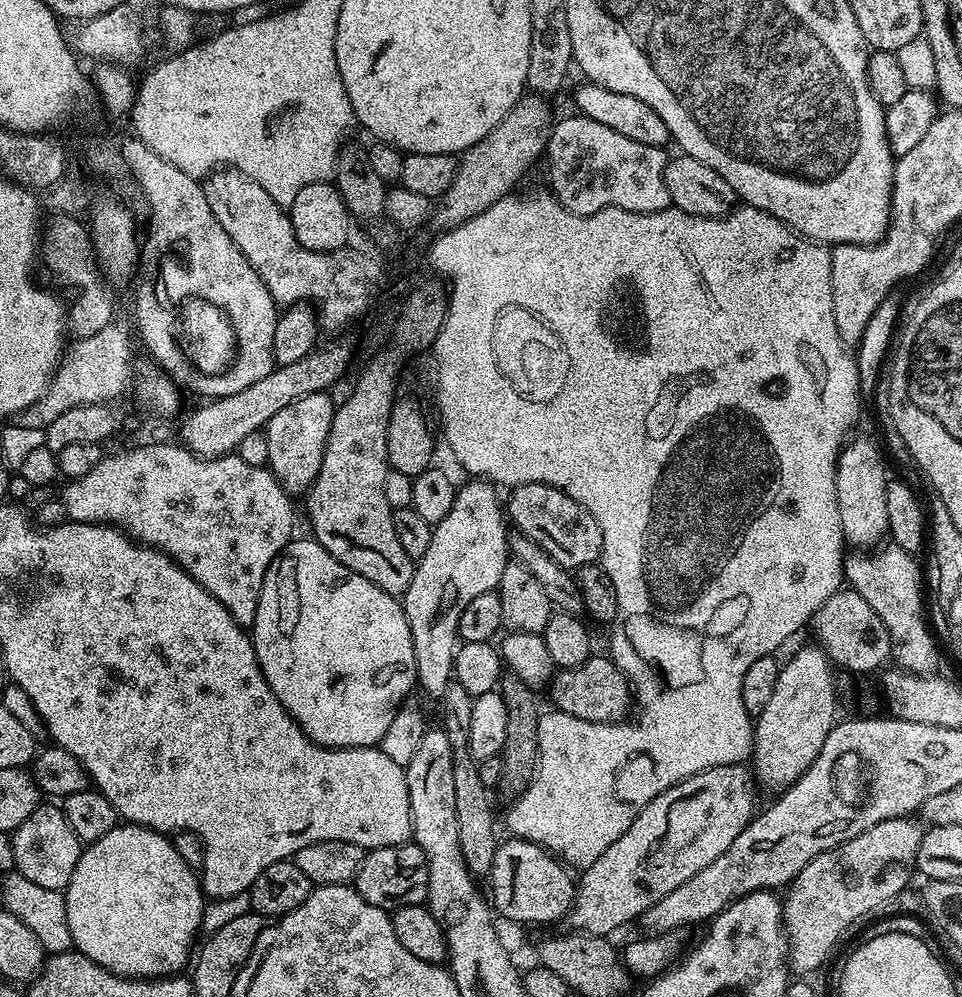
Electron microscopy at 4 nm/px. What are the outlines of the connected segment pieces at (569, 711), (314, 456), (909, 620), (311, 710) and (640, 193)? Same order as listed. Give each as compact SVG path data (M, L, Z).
M593 654L586 662L582 662L582 666L562 668L553 675L550 681L552 700L561 708L557 709L565 717L599 724L614 724L629 715L634 704L632 685L624 677L624 671L616 665L616 661L604 656Z
M328 392L306 394L302 398L298 398L298 402L290 402L290 406L285 406L284 409L278 410L278 414L274 414L274 418L270 418L270 422L263 429L266 446L268 447L267 467L271 468L277 482L293 498L303 497L308 493L312 489L312 484L318 478L318 470L322 470L326 438L330 434L330 422L336 413L336 404L330 397L331 395Z
M891 542L875 550L856 550L844 557L844 579L847 587L866 598L870 606L874 608L874 613L878 614L885 623L892 640L891 659L903 671L932 674L937 671L936 644L938 645L938 640L929 621L928 624L924 621L924 584L920 581L920 568L916 565L916 559L913 553L902 550L902 546Z
M293 539L269 566L260 591L258 614L250 625L252 645L256 651L262 674L266 678L274 698L278 698L278 702L282 702L282 706L290 714L290 718L294 718L294 722L298 722L298 726L315 744L320 744L327 749L371 748L379 745L381 738L386 734L386 729L390 727L390 722L394 722L394 714L399 710L400 705L411 697L408 695L411 694L412 688L414 692L417 687L414 642L410 638L410 622L406 622L404 605L397 597L386 594L386 590L374 586L374 582L362 578L362 574L354 574L354 570L342 566L342 562L338 562L338 558L334 558L327 552L316 539L307 539Z
M579 114L571 115L565 120L557 119L551 125L546 145L548 180L552 183L550 191L567 212L573 212L575 216L589 216L603 208L657 212L671 205L670 190L666 190L664 177L664 168L668 164L669 157L664 156L663 147L655 148L642 142L634 142L634 138L622 138L618 130L602 126L602 122L594 122L594 118L586 118Z

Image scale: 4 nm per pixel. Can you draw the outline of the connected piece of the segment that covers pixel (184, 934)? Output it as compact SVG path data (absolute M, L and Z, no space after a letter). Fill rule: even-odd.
M120 822L117 823L114 830L110 830L110 834L106 834L106 838L87 845L81 851L78 858L78 866L74 866L74 874L70 878L68 887L63 889L62 902L66 906L66 922L70 926L70 938L72 939L72 948L75 951L80 952L86 958L90 958L98 966L110 970L115 976L159 978L183 973L189 967L190 957L194 952L194 945L197 943L196 936L199 937L201 935L200 923L202 922L206 897L202 891L198 872L182 860L181 855L175 850L173 841L165 833L155 832L137 824Z

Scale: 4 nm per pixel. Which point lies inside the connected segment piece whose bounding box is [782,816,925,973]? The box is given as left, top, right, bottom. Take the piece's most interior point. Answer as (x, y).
(843, 884)

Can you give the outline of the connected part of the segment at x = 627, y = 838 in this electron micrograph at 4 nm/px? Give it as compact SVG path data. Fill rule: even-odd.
M731 764L730 766L714 766L705 772L694 774L674 786L670 786L654 802L650 802L630 822L630 830L618 838L588 868L579 873L576 885L576 897L572 899L572 908L566 920L572 923L571 927L578 932L587 932L590 936L611 937L611 932L619 930L623 924L639 921L642 913L654 902L666 898L670 890L678 890L686 878L694 878L698 870L703 870L730 847L730 842L742 834L742 830L750 823L752 817L757 815L756 792L758 785L753 773L744 764Z

